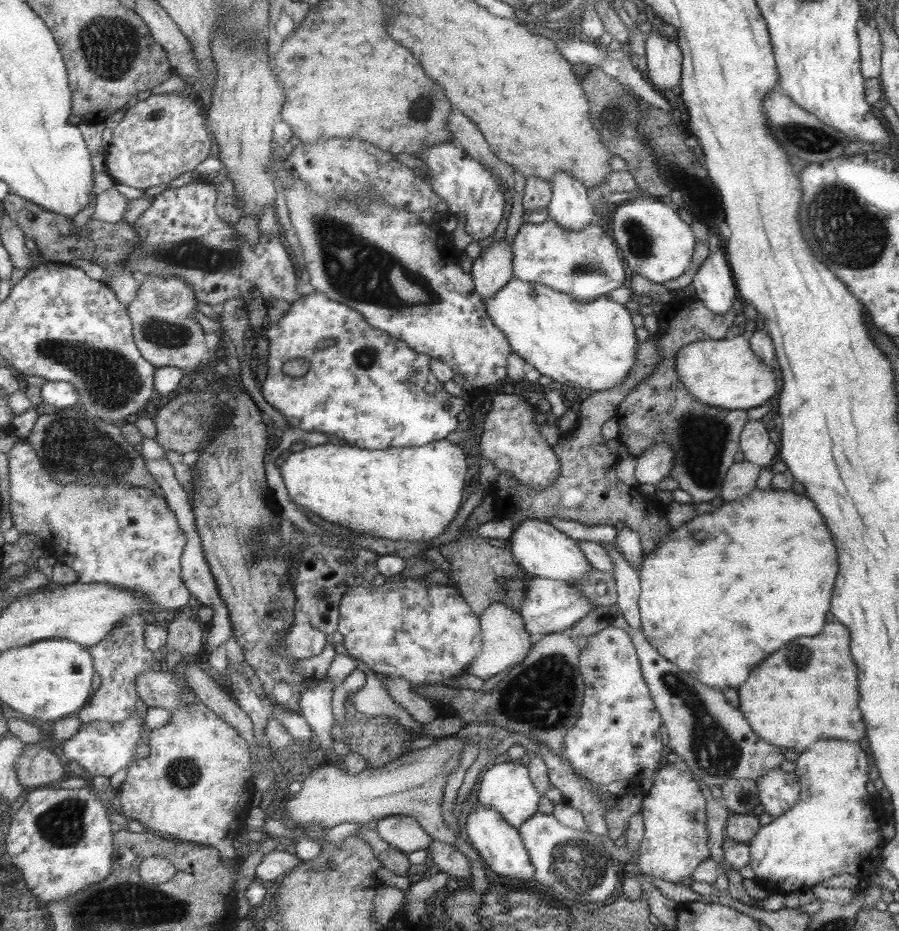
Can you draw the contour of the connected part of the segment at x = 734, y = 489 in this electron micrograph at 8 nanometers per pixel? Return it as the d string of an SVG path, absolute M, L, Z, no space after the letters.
M741 461L731 466L727 480L722 484L720 497L723 501L739 501L742 496L750 494L755 489L760 467L756 464Z

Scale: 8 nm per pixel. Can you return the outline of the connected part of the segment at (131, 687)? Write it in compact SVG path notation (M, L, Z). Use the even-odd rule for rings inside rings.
M134 614L131 618L122 620L115 630L108 634L106 640L89 648L102 683L90 703L78 714L81 724L97 721L125 723L135 714L139 702L139 676L162 667L159 654L146 645L146 626L150 619L151 617L145 615Z

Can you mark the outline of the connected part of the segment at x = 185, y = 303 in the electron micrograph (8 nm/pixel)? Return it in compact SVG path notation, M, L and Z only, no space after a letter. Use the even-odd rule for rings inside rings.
M137 272L133 275L142 285L137 298L130 304L129 314L133 319L135 342L142 355L158 368L197 366L207 354L207 342L203 326L194 317L198 300L194 286L186 278L173 274Z

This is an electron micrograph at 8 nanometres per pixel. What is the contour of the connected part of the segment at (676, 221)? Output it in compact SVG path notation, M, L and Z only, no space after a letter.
M637 198L615 209L610 220L611 236L622 252L630 272L662 285L667 280L679 278L687 270L695 246L693 234L669 205L665 206L647 198Z

